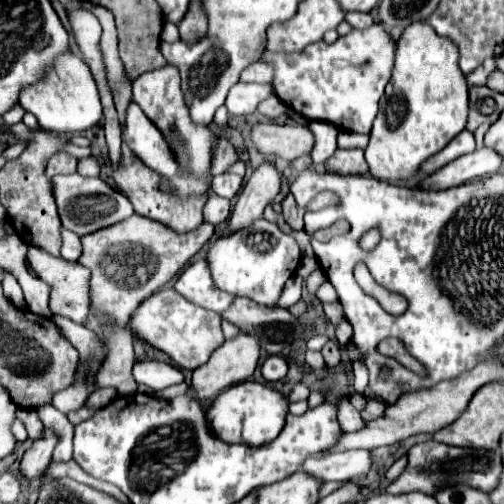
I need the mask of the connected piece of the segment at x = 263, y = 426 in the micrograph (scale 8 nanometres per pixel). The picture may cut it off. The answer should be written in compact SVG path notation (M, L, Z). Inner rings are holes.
M242 382L220 392L212 406L206 410L208 426L216 438L226 444L248 444L262 446L272 442L286 424L288 400L280 392L262 386L258 382Z

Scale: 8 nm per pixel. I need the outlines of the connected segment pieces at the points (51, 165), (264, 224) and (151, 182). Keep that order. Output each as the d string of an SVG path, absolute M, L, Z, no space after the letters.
M54 154L50 160L48 160L48 166L46 166L46 174L48 178L56 176L56 174L74 174L76 172L76 166L78 166L78 160L70 154Z
M258 218L256 222L252 222L252 226L246 226L236 234L216 238L206 252L212 280L220 290L232 296L252 298L254 302L266 306L276 306L282 288L298 268L300 258L302 254L296 240L284 234L274 222L268 222L264 218Z
M122 144L120 166L112 172L112 178L118 190L130 198L136 214L162 222L180 234L190 232L202 224L202 206L206 204L206 198L192 198L192 202L176 202L172 194L164 194L164 190L160 190L160 174L156 174L154 170L148 170L148 166L144 166L144 162L140 162L140 158L136 158L136 154L132 154L132 150L124 144Z

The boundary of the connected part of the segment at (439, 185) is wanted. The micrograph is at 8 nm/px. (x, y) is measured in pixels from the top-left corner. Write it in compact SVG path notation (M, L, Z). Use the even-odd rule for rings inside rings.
M478 148L472 154L456 158L456 162L450 162L448 166L444 166L444 170L438 170L436 174L426 176L418 184L418 188L424 188L424 190L442 190L444 188L446 190L452 186L460 186L470 180L496 174L500 164L502 164L502 158L498 156L498 152L494 152L490 148Z

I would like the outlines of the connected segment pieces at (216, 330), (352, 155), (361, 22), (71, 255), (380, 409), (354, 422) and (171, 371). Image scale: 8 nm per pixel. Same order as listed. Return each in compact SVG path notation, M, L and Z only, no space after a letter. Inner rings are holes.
M162 288L160 292L154 292L138 306L138 310L132 314L130 330L136 332L142 340L152 344L154 348L170 354L180 368L196 370L198 366L208 362L216 348L224 344L220 322L222 322L220 314L194 306L186 298L182 298L174 288Z
M338 148L334 156L326 162L326 170L332 174L366 174L368 164L364 160L364 150L342 150Z
M348 12L346 20L350 22L352 28L358 28L358 30L370 28L374 24L374 16L372 14L364 14L364 12Z
M62 230L62 258L76 262L82 254L82 246L80 246L80 236L72 234L70 230Z
M370 398L368 404L366 404L366 410L362 412L362 418L364 418L366 422L376 420L376 418L380 418L380 416L384 414L386 408L388 408L386 402L382 402L382 400L378 400L378 398Z
M340 400L338 420L344 432L356 432L364 428L364 420L360 418L360 412L350 404L350 400Z
M156 360L144 362L144 364L134 364L132 374L138 384L144 384L154 392L184 382L184 375L180 372L180 368L176 368L168 362L156 362Z

